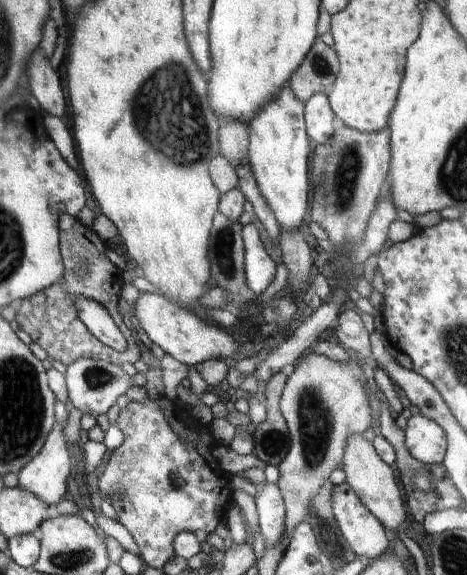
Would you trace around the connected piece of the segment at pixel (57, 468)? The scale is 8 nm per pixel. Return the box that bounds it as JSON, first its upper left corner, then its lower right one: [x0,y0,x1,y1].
[18,425,69,505]

